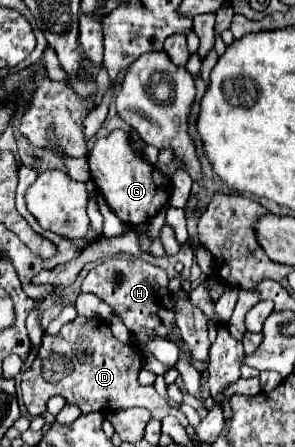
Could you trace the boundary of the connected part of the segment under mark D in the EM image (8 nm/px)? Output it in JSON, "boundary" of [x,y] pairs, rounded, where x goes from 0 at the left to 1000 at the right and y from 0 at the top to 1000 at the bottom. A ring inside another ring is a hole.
{"boundary":[[[254,711],[214,725],[214,734],[193,747],[166,743],[146,747],[125,801],[71,850],[78,899],[105,931],[139,931],[159,917],[159,895],[200,881],[234,904],[268,908],[281,926],[390,922],[417,913],[478,908],[512,922],[512,935],[553,940],[559,931],[586,926],[600,931],[614,953],[634,953],[634,935],[600,908],[546,890],[519,864],[471,864],[464,837],[478,828],[478,814],[485,814],[478,783],[397,765],[356,716]]]}

